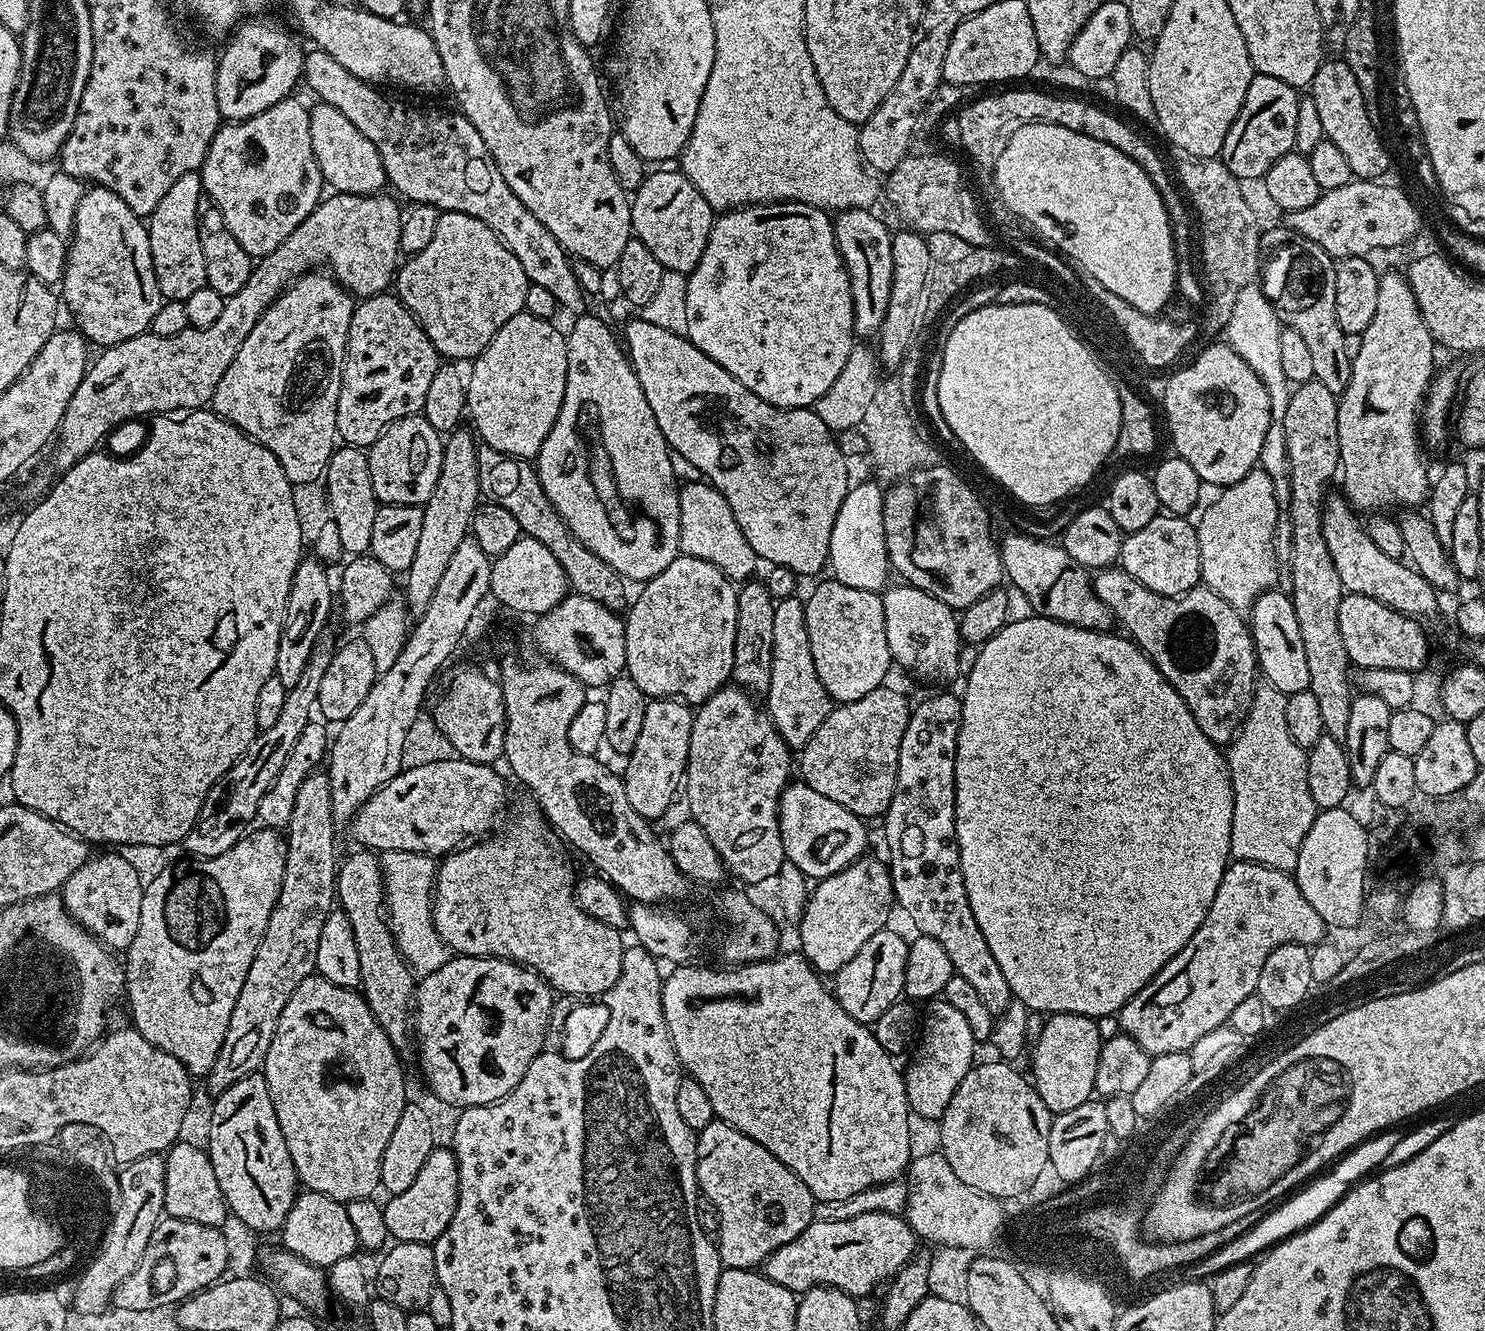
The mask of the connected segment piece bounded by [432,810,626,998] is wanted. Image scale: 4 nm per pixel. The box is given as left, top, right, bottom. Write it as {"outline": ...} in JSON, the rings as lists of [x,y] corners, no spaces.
{"outline":[[[539,811],[518,813],[500,833],[498,832],[487,838],[477,839],[467,846],[461,846],[456,851],[449,852],[439,861],[432,889],[432,921],[442,942],[453,953],[462,956],[497,956],[500,960],[514,960],[538,973],[557,993],[565,996],[603,997],[604,992],[610,990],[610,986],[614,986],[614,982],[618,982],[618,974],[622,974],[622,954],[626,947],[626,941],[620,937],[622,935],[621,929],[606,926],[602,922],[598,922],[598,918],[590,918],[590,914],[586,914],[586,910],[582,910],[578,906],[576,901],[577,873],[572,873],[572,864],[564,857],[564,852],[560,849],[561,841],[558,839],[557,833]]]}

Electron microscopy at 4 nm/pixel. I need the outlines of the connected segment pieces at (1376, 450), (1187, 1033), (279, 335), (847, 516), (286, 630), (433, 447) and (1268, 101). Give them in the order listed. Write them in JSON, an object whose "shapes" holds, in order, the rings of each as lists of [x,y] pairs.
{"shapes":[[[[1403,271],[1384,272],[1379,279],[1378,308],[1364,330],[1364,341],[1354,348],[1350,382],[1338,400],[1338,446],[1342,476],[1344,472],[1342,492],[1353,509],[1364,514],[1396,507],[1415,509],[1427,501],[1430,491],[1430,472],[1428,476],[1425,449],[1418,431],[1418,413],[1420,405],[1424,403],[1424,393],[1434,379],[1434,341],[1430,330],[1426,330],[1426,322],[1422,322],[1422,314],[1407,275]]],[[[1236,860],[1229,863],[1227,870],[1222,874],[1222,882],[1218,886],[1218,894],[1214,894],[1214,902],[1210,902],[1210,910],[1206,914],[1202,926],[1198,926],[1198,930],[1194,930],[1194,938],[1190,938],[1190,942],[1186,942],[1186,946],[1182,946],[1180,953],[1174,958],[1170,958],[1170,962],[1166,962],[1166,966],[1162,966],[1160,973],[1149,984],[1142,986],[1142,990],[1138,990],[1138,994],[1134,994],[1131,1002],[1125,1004],[1120,1009],[1118,1013],[1118,1021],[1120,1020],[1119,1031],[1125,1036],[1132,1036],[1151,1057],[1161,1056],[1162,1054],[1174,1054],[1175,1052],[1188,1052],[1198,1042],[1198,1038],[1202,1038],[1202,1034],[1210,1034],[1210,1030],[1225,1027],[1230,1014],[1234,1014],[1234,1009],[1245,998],[1250,998],[1254,995],[1258,986],[1258,974],[1266,963],[1266,958],[1270,958],[1270,954],[1274,954],[1274,950],[1278,950],[1278,946],[1286,946],[1287,944],[1315,946],[1325,939],[1324,931],[1326,931],[1326,925],[1322,914],[1318,914],[1318,910],[1314,910],[1314,906],[1310,906],[1310,902],[1306,902],[1302,890],[1289,873],[1277,868],[1271,868],[1265,864],[1255,864],[1245,860]]],[[[313,270],[305,276],[299,276],[264,311],[262,318],[254,326],[254,330],[250,330],[250,334],[246,334],[246,342],[242,342],[242,346],[238,346],[238,354],[234,354],[234,362],[230,362],[230,366],[226,366],[226,374],[222,374],[222,382],[218,382],[218,386],[212,395],[211,411],[215,415],[221,416],[226,422],[230,422],[238,431],[245,432],[251,440],[258,442],[261,448],[270,450],[270,454],[274,458],[278,458],[280,471],[286,474],[289,485],[293,486],[304,482],[319,481],[324,473],[327,472],[328,463],[330,462],[334,449],[337,447],[336,411],[338,410],[338,394],[342,386],[344,355],[346,354],[346,346],[348,345],[350,318],[352,317],[353,307],[353,297],[336,281],[336,277],[327,271]]],[[[869,478],[849,487],[831,530],[829,567],[833,579],[844,586],[880,592],[891,573],[886,550],[884,526],[884,490],[880,482]]],[[[316,558],[301,559],[294,570],[294,578],[290,586],[290,594],[284,611],[284,625],[280,631],[278,642],[278,658],[276,659],[275,676],[284,688],[298,686],[298,678],[302,678],[302,670],[306,670],[306,662],[310,658],[310,650],[314,650],[314,642],[326,631],[328,615],[334,608],[334,584],[328,581],[328,572],[323,563]]],[[[423,415],[407,416],[392,423],[367,449],[370,482],[380,504],[423,505],[434,494],[438,470],[442,470],[444,440],[441,433],[424,420]]],[[[1253,75],[1242,102],[1242,110],[1238,110],[1238,118],[1234,118],[1219,154],[1219,159],[1223,160],[1230,174],[1242,182],[1263,179],[1270,166],[1278,162],[1278,158],[1293,151],[1294,122],[1298,119],[1299,101],[1297,89],[1286,82],[1278,82],[1278,78],[1269,76]]]]}

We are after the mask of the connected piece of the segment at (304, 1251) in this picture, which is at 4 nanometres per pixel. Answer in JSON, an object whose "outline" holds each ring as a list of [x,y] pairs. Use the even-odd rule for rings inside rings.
{"outline":[[[301,1191],[294,1206],[286,1214],[284,1224],[278,1229],[279,1243],[287,1252],[293,1252],[314,1266],[329,1270],[336,1262],[347,1256],[356,1256],[358,1245],[354,1225],[346,1218],[346,1210],[341,1201],[326,1198],[326,1194]]]}

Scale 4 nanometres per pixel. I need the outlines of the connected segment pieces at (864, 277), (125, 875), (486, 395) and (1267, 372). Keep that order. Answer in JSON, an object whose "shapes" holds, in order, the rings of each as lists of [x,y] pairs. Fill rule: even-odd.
{"shapes":[[[[846,209],[844,211],[837,211],[834,216],[834,227],[836,229],[836,245],[840,247],[840,253],[844,259],[844,265],[848,271],[848,277],[850,278],[850,290],[852,291],[852,301],[854,302],[854,330],[856,336],[860,338],[866,338],[862,336],[875,337],[879,333],[882,326],[882,320],[886,318],[886,306],[890,302],[890,282],[892,281],[892,275],[894,274],[894,250],[892,249],[892,237],[893,233],[888,232],[888,228],[875,216],[876,212],[869,209]]],[[[108,850],[105,852],[108,852],[105,856],[93,855],[85,862],[85,864],[78,866],[78,870],[74,870],[74,874],[70,874],[70,878],[66,878],[66,882],[62,889],[62,899],[66,906],[66,910],[71,914],[71,916],[74,917],[74,919],[76,919],[83,928],[87,928],[105,948],[109,950],[117,950],[116,948],[120,948],[119,950],[126,950],[130,946],[130,942],[134,942],[134,934],[138,934],[138,918],[142,918],[142,898],[144,897],[145,881],[143,879],[140,880],[139,870],[136,869],[126,857],[119,856],[119,854],[116,853],[119,851]]],[[[526,311],[514,314],[467,373],[467,415],[476,423],[479,439],[494,452],[535,458],[558,418],[568,381],[568,341],[554,325]]],[[[1253,282],[1242,286],[1238,290],[1238,298],[1234,298],[1234,310],[1230,310],[1230,318],[1226,325],[1226,342],[1258,374],[1262,386],[1266,386],[1266,394],[1270,394],[1270,414],[1272,421],[1266,430],[1266,438],[1262,441],[1262,454],[1260,455],[1259,467],[1270,474],[1270,482],[1274,482],[1274,502],[1278,506],[1278,522],[1274,526],[1274,554],[1276,555],[1276,583],[1275,587],[1279,591],[1289,594],[1294,590],[1294,582],[1290,574],[1290,558],[1292,557],[1292,535],[1294,526],[1290,526],[1290,466],[1288,465],[1288,455],[1286,454],[1286,430],[1284,429],[1284,419],[1286,418],[1286,406],[1290,402],[1292,393],[1286,378],[1286,373],[1282,371],[1282,361],[1279,350],[1279,337],[1281,330],[1280,319],[1276,313],[1276,305],[1259,288],[1259,283]]]]}

